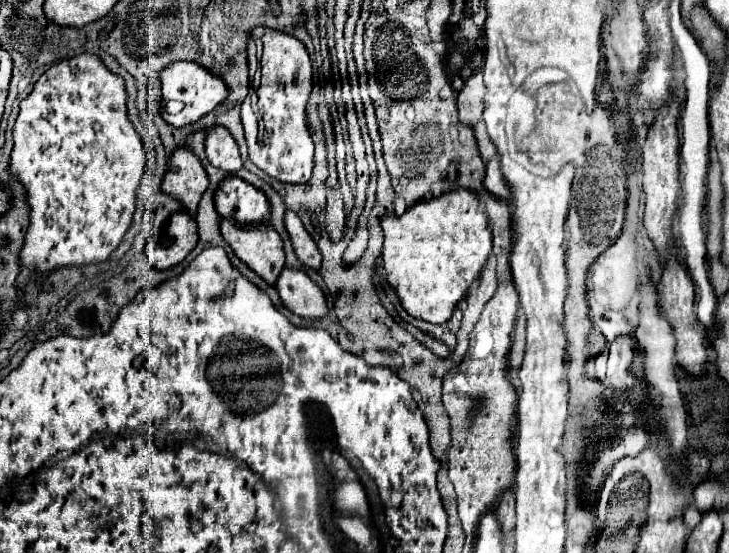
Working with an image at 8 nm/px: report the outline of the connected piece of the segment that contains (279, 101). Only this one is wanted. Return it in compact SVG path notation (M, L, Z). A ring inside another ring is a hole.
M254 27L248 41L248 67L252 75L250 75L250 93L242 105L242 125L246 131L250 161L258 169L262 169L264 173L282 183L306 183L314 167L314 141L310 137L310 127L306 121L306 103L312 93L312 59L306 47L298 39L268 27ZM256 39L264 41L262 43L264 55L260 59L256 55Z

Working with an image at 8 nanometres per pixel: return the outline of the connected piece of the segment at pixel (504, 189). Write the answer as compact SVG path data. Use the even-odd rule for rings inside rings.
M494 157L494 159L490 159L490 161L486 163L484 187L486 187L494 197L498 197L498 199L502 199L502 201L512 201L512 189L510 189L510 185L506 185L506 179L502 177L498 157Z

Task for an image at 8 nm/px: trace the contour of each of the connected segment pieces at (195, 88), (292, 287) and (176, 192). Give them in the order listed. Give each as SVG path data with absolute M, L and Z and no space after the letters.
M182 61L182 63L170 63L162 69L160 75L162 81L162 105L164 105L164 119L174 127L184 127L188 123L196 123L204 115L212 113L218 105L222 105L228 99L228 87L226 83L212 75L208 69L204 69L198 63Z
M286 267L282 271L282 277L278 277L276 289L284 307L300 317L322 319L328 315L326 295L304 271Z
M186 147L176 149L170 159L168 171L164 175L162 191L178 199L186 207L186 211L192 217L196 217L198 203L204 191L208 189L208 185L210 185L208 175L200 165L198 157Z

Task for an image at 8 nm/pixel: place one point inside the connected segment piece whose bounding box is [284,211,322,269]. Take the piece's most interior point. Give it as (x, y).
(307, 251)

